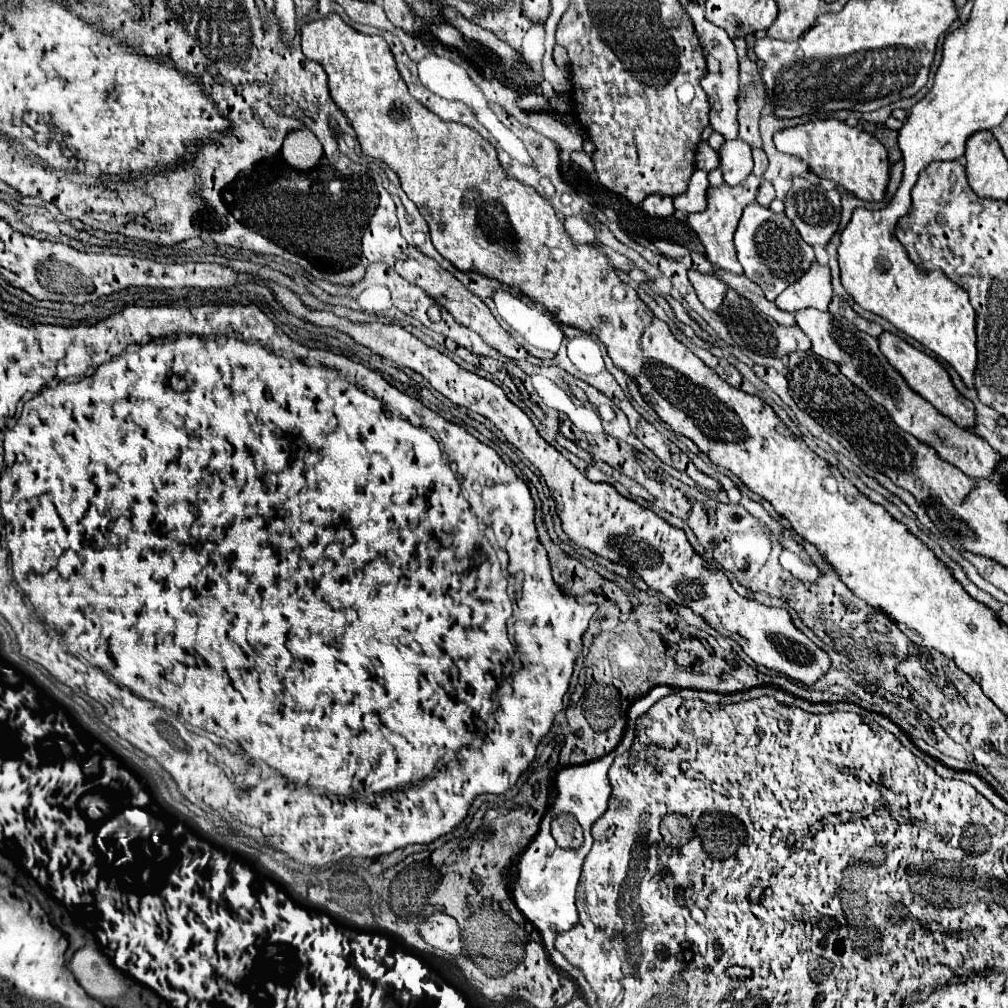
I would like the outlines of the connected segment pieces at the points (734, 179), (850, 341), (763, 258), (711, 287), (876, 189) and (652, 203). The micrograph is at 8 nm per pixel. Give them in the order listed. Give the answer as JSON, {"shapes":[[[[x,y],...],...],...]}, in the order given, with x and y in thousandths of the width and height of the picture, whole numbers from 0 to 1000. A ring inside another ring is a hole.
{"shapes":[[[[736,138],[720,140],[714,148],[714,166],[718,172],[718,182],[732,184],[746,170],[746,150]]],[[[794,307],[790,313],[792,324],[804,334],[806,348],[813,352],[815,356],[823,356],[831,360],[835,370],[851,382],[859,392],[863,392],[869,400],[877,402],[879,408],[883,408],[885,416],[891,424],[895,424],[899,430],[905,430],[907,434],[915,436],[915,439],[923,439],[931,447],[931,451],[940,457],[942,461],[950,463],[962,473],[982,473],[986,469],[988,459],[992,457],[992,451],[970,432],[966,434],[964,428],[950,424],[940,414],[937,414],[933,408],[929,408],[919,396],[915,396],[911,390],[907,390],[895,372],[879,358],[879,354],[871,346],[871,336],[851,328],[851,324],[843,318],[839,318],[833,313],[815,311],[812,307]]],[[[752,201],[738,207],[728,241],[738,273],[756,285],[762,299],[768,299],[784,281],[788,281],[788,277],[794,277],[808,259],[806,245],[792,233],[792,229],[788,229],[788,223],[780,213],[776,217],[776,211],[766,211]]],[[[690,267],[683,269],[683,277],[688,283],[690,293],[696,299],[696,303],[704,309],[712,309],[712,305],[716,303],[716,295],[720,291],[720,281],[716,281],[708,273],[700,273],[700,271],[694,271]]],[[[812,118],[772,130],[768,142],[772,150],[800,160],[813,178],[825,178],[831,186],[837,186],[851,197],[873,199],[879,191],[883,166],[879,148],[867,134],[851,126],[843,126],[831,118]]],[[[643,193],[637,201],[637,207],[645,213],[645,215],[663,215],[669,211],[669,203],[667,197],[661,193]]]]}

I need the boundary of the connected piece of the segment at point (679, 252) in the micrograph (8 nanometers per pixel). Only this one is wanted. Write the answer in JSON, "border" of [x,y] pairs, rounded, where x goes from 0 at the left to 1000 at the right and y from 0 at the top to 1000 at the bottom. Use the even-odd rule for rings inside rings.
{"border":[[[651,239],[651,245],[659,255],[665,255],[665,257],[675,257],[675,255],[685,251],[681,245],[669,243],[669,241],[663,241],[663,239]]]}

